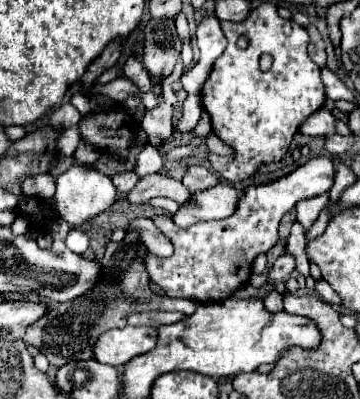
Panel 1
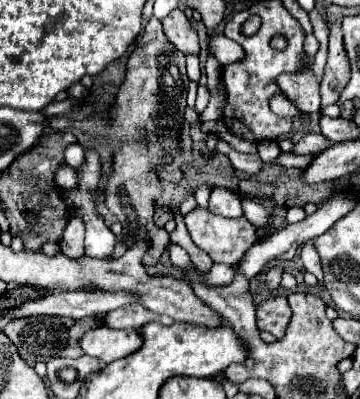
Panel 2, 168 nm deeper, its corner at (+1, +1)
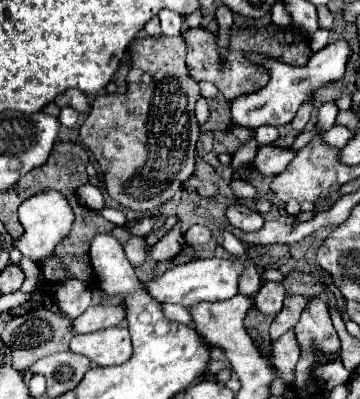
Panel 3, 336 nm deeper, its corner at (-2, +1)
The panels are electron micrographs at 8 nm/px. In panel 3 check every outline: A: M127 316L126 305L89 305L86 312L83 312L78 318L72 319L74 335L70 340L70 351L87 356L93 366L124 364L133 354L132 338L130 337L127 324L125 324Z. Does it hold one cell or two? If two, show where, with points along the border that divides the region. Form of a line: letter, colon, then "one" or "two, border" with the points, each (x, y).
A: two, border (124, 324), (99, 329), (74, 334)

